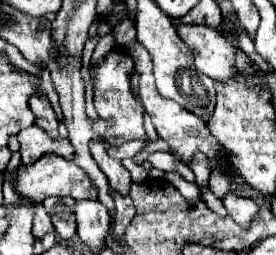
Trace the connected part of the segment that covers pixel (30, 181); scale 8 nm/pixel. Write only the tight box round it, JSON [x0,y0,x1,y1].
[16,155,98,203]

